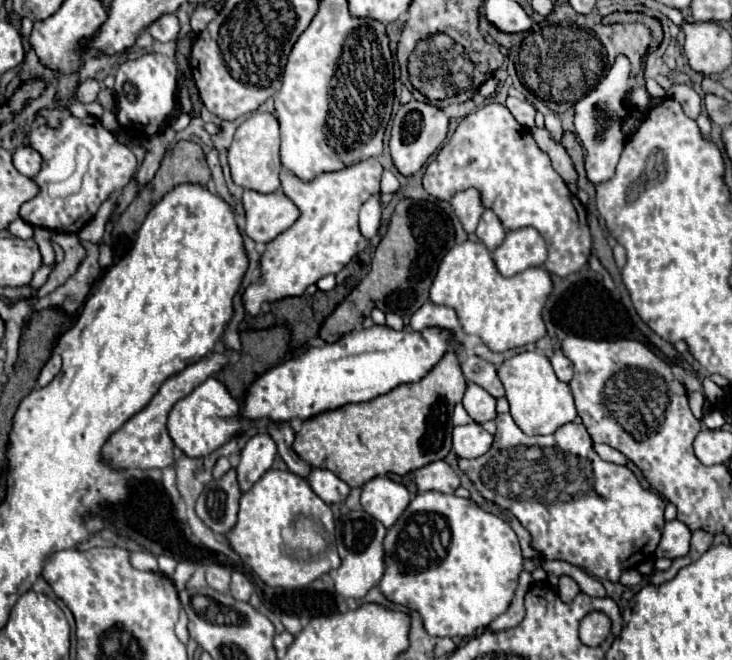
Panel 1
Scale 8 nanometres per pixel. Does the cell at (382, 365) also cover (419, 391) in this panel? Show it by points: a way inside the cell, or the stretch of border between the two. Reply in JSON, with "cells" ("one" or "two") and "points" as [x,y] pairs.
{"cells":"two","points":[[365,402],[388,394],[388,392],[397,388],[400,384],[418,382],[442,359]]}

